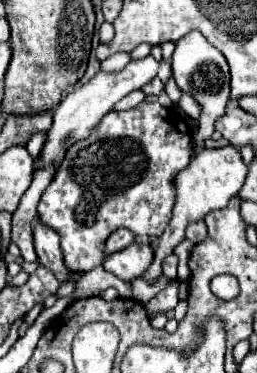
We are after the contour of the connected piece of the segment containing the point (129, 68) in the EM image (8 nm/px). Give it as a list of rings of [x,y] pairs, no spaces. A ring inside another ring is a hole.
[[[148,54],[146,58],[140,58],[140,60],[134,60],[134,62],[126,64],[126,68],[120,70],[120,72],[114,72],[114,74],[98,72],[90,82],[86,82],[86,84],[74,88],[72,92],[68,92],[66,98],[62,98],[62,102],[54,108],[54,118],[52,118],[54,122],[52,122],[52,128],[46,132],[46,142],[44,142],[44,148],[42,148],[40,156],[36,158],[34,170],[46,168],[50,164],[58,170],[64,156],[66,156],[66,150],[70,146],[74,146],[76,142],[88,138],[90,132],[94,130],[94,126],[100,124],[102,116],[106,116],[114,108],[114,104],[120,102],[126,94],[142,88],[146,82],[154,78],[156,70],[158,70],[158,62]]]

